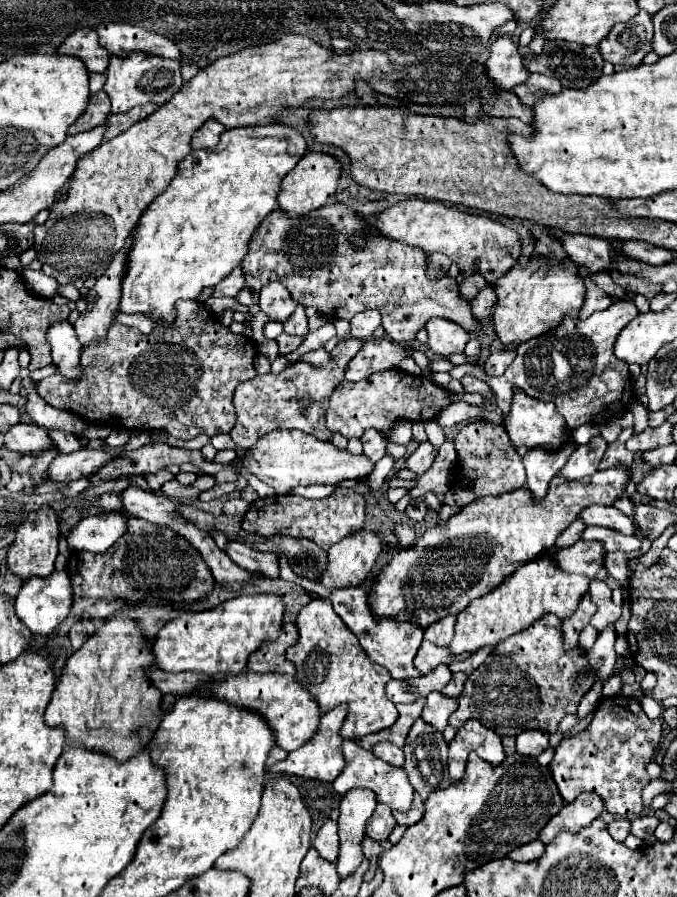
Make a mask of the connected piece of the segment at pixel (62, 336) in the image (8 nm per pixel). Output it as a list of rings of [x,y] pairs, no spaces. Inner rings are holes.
[[[55,321],[49,329],[45,339],[51,345],[53,363],[59,367],[67,379],[79,377],[79,355],[81,343],[77,341],[77,333],[69,321]]]

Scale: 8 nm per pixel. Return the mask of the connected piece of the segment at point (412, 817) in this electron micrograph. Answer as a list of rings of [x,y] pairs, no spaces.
[[[415,793],[415,799],[413,799],[411,809],[405,811],[405,813],[393,811],[393,817],[397,819],[397,823],[403,823],[403,825],[411,827],[413,823],[417,823],[417,821],[423,817],[423,813],[425,813],[425,803],[423,803],[423,799],[419,797],[419,793]]]

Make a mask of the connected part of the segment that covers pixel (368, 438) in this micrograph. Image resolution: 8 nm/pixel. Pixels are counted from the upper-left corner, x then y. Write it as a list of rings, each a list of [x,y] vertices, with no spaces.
[[[367,429],[367,431],[361,435],[361,441],[363,441],[363,453],[365,453],[373,463],[377,463],[377,461],[385,455],[387,439],[383,437],[381,431],[377,431],[377,429]]]

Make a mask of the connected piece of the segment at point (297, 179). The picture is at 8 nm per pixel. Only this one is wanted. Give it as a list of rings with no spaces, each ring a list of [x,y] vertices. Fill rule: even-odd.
[[[307,153],[293,171],[289,171],[283,181],[281,181],[281,191],[279,191],[279,207],[283,211],[287,211],[289,215],[303,215],[309,213],[313,209],[319,209],[323,205],[327,205],[337,191],[337,183],[341,179],[341,171],[343,165],[337,157],[329,155],[329,153]]]

